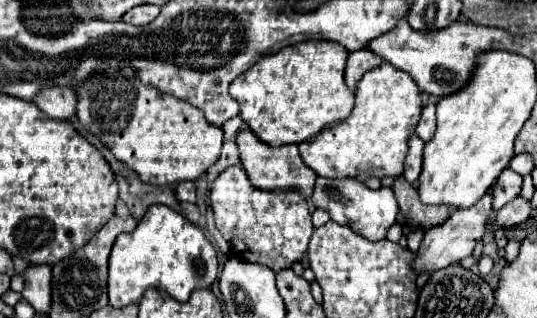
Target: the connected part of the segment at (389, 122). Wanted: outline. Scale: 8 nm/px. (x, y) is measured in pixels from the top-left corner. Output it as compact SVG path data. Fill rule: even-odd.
M384 62L358 82L356 104L350 116L344 122L324 126L316 136L300 142L300 156L308 168L324 178L356 178L364 182L370 176L402 176L408 138L416 130L420 110L422 98L412 76Z

